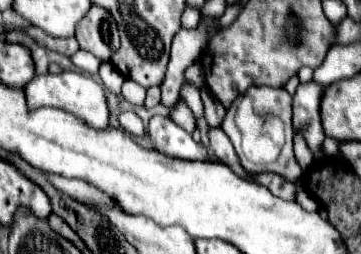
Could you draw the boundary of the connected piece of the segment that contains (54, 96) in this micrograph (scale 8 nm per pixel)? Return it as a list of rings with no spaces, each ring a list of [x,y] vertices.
[[[63,71],[59,75],[53,75],[53,73],[35,75],[25,85],[25,97],[27,97],[29,109],[57,107],[57,109],[69,111],[71,115],[77,115],[79,119],[85,119],[85,123],[89,123],[89,127],[97,127],[97,129],[109,127],[109,111],[107,111],[107,99],[105,99],[103,87],[99,83],[95,83],[85,73],[79,73],[79,71]]]

